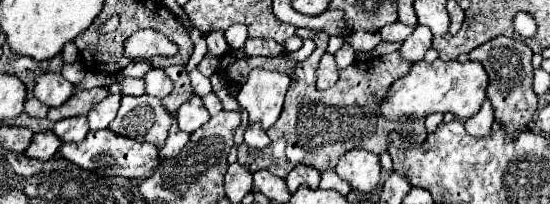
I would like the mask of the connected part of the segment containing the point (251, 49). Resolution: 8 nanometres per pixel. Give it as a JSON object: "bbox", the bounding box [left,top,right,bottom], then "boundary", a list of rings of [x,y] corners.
{"bbox":[243,39,283,57],"boundary":[[[247,39],[243,49],[247,55],[265,55],[265,57],[275,57],[283,53],[283,45],[275,43],[273,39]]]}

